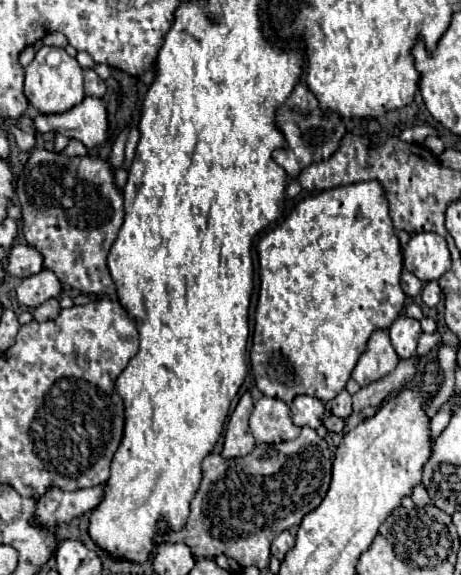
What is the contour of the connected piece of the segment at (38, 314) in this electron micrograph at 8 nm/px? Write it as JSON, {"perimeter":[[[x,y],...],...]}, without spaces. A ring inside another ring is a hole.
{"perimeter":[[[49,299],[47,303],[41,303],[39,307],[33,309],[33,317],[35,321],[47,321],[47,319],[55,319],[59,315],[61,307],[59,307],[59,299]]]}

